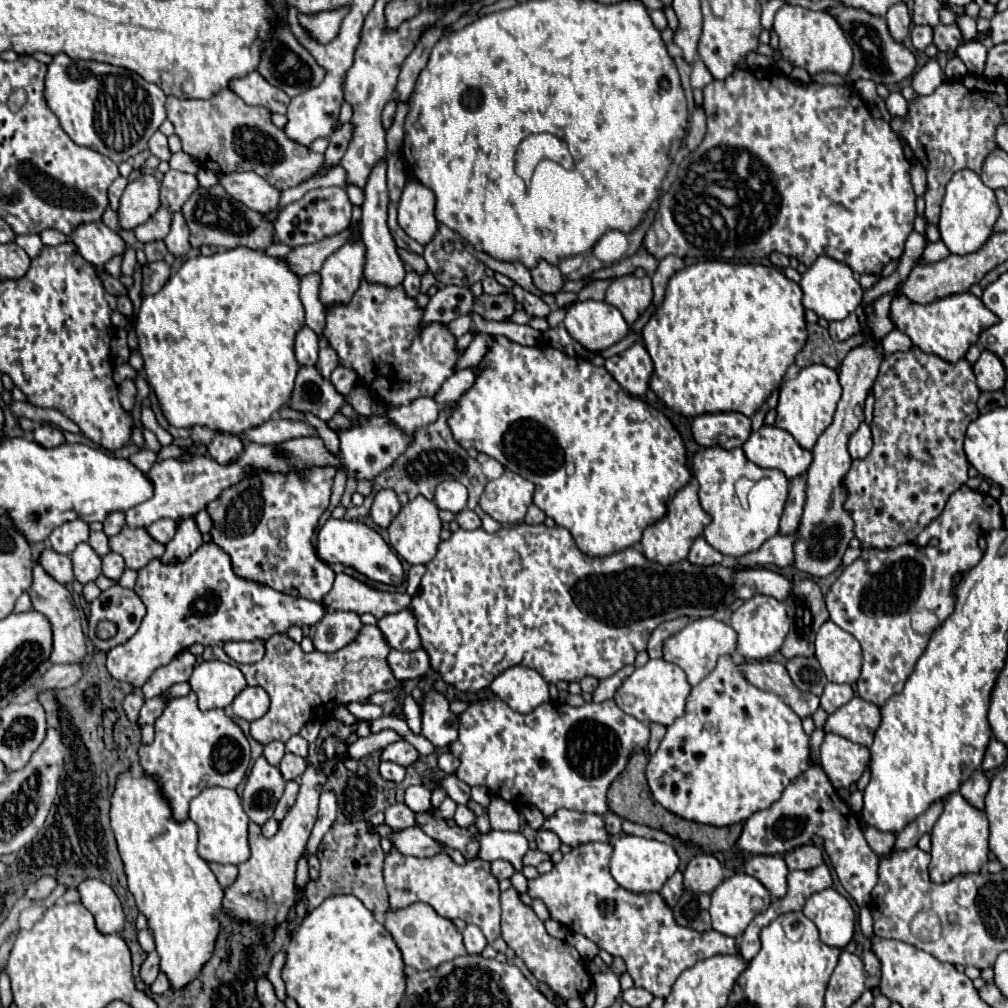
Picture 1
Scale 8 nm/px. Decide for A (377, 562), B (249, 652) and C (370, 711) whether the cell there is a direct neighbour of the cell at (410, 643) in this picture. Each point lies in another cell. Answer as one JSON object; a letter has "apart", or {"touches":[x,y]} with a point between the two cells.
{"A":"apart","B":"apart","C":"apart"}

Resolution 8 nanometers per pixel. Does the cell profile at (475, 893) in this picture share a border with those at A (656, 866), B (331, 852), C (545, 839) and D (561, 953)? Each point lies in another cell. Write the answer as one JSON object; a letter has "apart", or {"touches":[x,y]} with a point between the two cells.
{"A":"apart","B":{"touches":[384,882]},"C":"apart","D":{"touches":[500,914]}}

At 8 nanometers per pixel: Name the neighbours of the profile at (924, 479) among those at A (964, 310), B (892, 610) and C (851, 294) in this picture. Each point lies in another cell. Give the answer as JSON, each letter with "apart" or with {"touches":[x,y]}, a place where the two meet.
{"A":{"touches":[937,355]},"B":{"touches":[921,531]},"C":"apart"}

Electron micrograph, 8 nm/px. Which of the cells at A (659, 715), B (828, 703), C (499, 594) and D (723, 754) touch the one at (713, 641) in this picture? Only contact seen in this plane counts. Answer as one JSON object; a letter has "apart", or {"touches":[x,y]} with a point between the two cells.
{"A":{"touches":[681,668]},"B":"apart","C":{"touches":[702,617]},"D":{"touches":[713,669]}}

